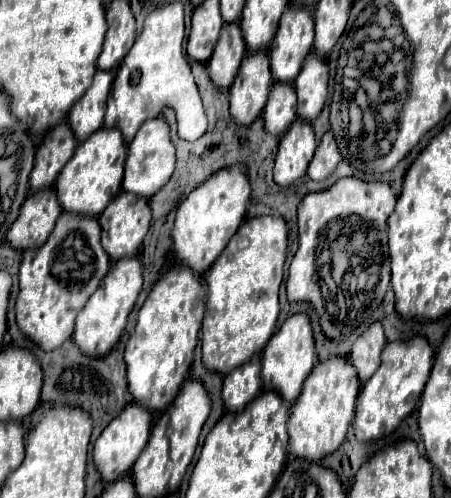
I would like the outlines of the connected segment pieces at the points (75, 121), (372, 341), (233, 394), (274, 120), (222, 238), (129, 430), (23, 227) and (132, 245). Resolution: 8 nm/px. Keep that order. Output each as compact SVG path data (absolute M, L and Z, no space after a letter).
M97 70L97 76L93 78L89 92L85 92L85 96L81 96L81 100L73 106L73 112L69 112L69 126L79 142L103 126L111 82L113 72Z
M381 322L371 324L371 328L365 334L361 334L357 338L357 342L353 344L349 362L355 366L361 382L369 380L373 376L373 372L379 368L379 356L381 356L385 344L387 344L387 340L385 340Z
M255 356L223 380L223 404L227 412L241 412L261 392L259 370L259 356Z
M273 84L269 102L263 110L263 122L267 134L281 138L287 132L289 124L293 124L293 120L297 118L295 110L297 110L297 96L293 92L293 86Z
M243 168L219 170L199 188L195 188L181 202L177 216L175 216L173 232L171 232L173 250L175 250L179 264L187 266L195 274L203 276L205 270L211 268L211 264L223 252L225 244L231 240L231 236L241 226L241 222L245 218L249 196L251 196L251 186L249 186L249 180L247 180Z
M129 404L101 432L101 436L97 438L95 448L93 448L93 460L95 460L95 468L101 474L103 482L115 482L115 480L119 480L119 478L123 478L123 476L129 474L131 464L137 460L137 456L141 454L141 450L145 448L145 444L149 440L151 422L153 422L153 418L149 416L149 412L145 412L145 408L141 408L139 404Z
M49 188L49 192L33 192L21 206L21 216L9 230L7 242L15 250L27 250L45 244L59 216L61 204L57 204L53 188Z
M121 192L109 208L99 216L101 224L101 244L109 254L111 262L117 262L125 256L139 254L143 238L151 224L149 202L141 196L129 196Z

